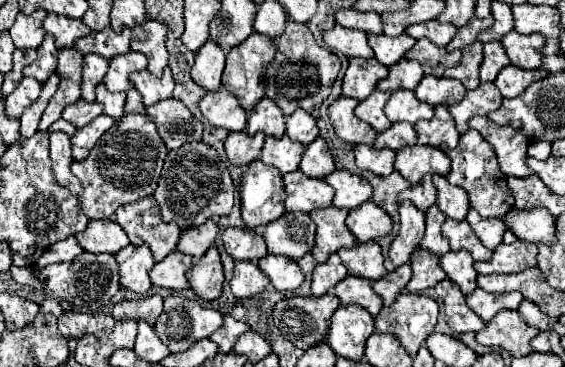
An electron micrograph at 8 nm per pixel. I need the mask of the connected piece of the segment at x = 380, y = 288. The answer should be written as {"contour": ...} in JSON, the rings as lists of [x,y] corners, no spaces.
{"contour":[[[403,265],[403,267],[397,267],[395,271],[383,275],[381,279],[373,281],[373,289],[375,289],[375,293],[381,295],[383,305],[391,305],[395,301],[395,297],[407,287],[409,279],[411,279],[411,267]]]}

